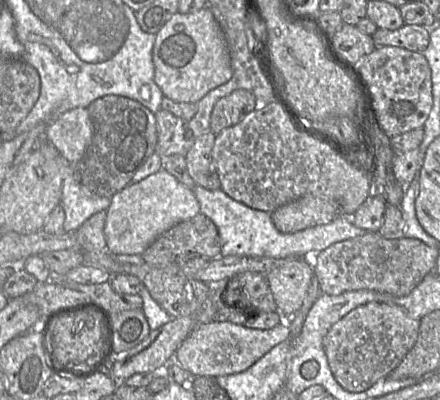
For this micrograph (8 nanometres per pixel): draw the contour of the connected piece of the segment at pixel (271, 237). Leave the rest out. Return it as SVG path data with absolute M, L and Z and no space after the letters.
M196 185L193 192L200 205L200 213L216 225L221 239L221 254L259 258L310 258L333 243L365 234L367 231L352 222L352 216L337 215L327 224L305 228L294 233L279 232L271 213L256 210L229 197L222 189L208 190Z

